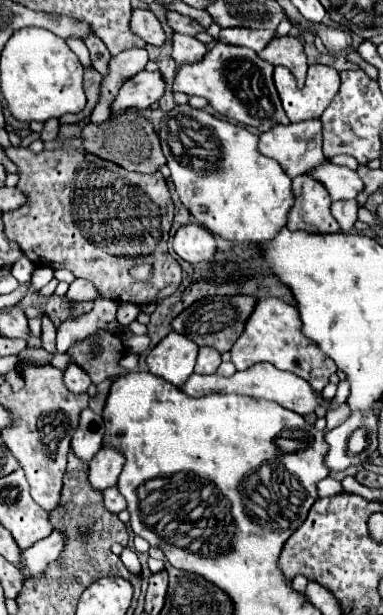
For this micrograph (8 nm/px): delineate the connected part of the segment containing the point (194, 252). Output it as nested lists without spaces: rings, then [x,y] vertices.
[[[190,223],[176,231],[174,251],[188,263],[200,263],[216,253],[216,241],[208,229]]]

